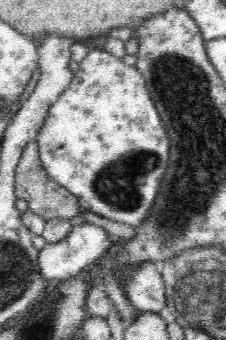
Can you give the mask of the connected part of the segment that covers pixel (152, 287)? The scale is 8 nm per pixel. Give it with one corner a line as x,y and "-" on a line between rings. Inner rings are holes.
152,262
144,263
140,269
130,271
128,281
128,300
137,311
159,313
167,306
166,284
159,265

